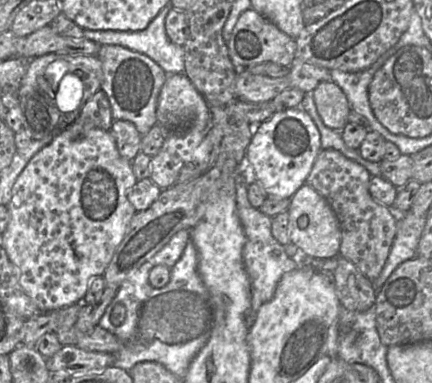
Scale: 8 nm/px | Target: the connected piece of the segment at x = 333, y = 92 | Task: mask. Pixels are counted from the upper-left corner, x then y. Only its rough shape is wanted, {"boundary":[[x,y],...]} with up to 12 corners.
{"boundary":[[333,81],[312,92],[324,125],[341,131],[349,122],[349,101]]}

